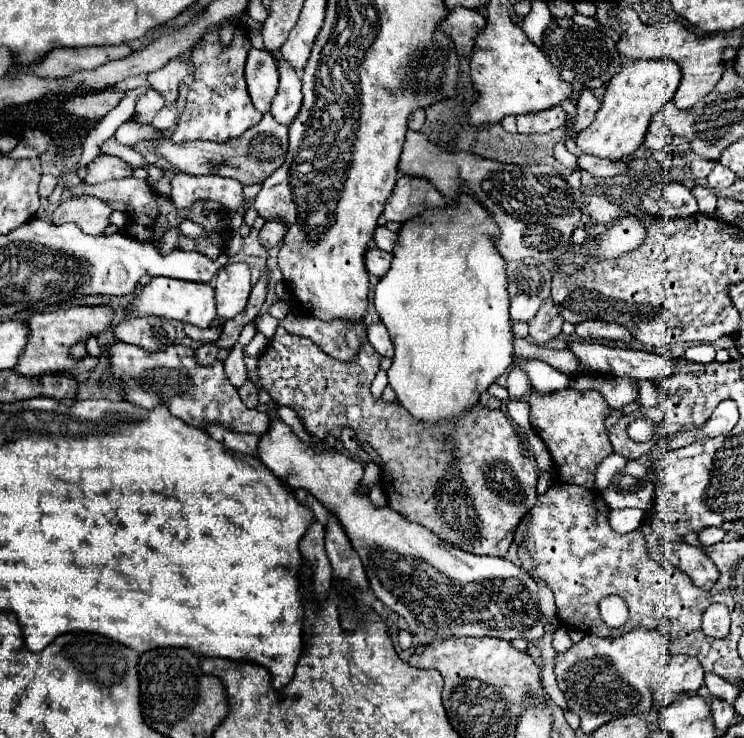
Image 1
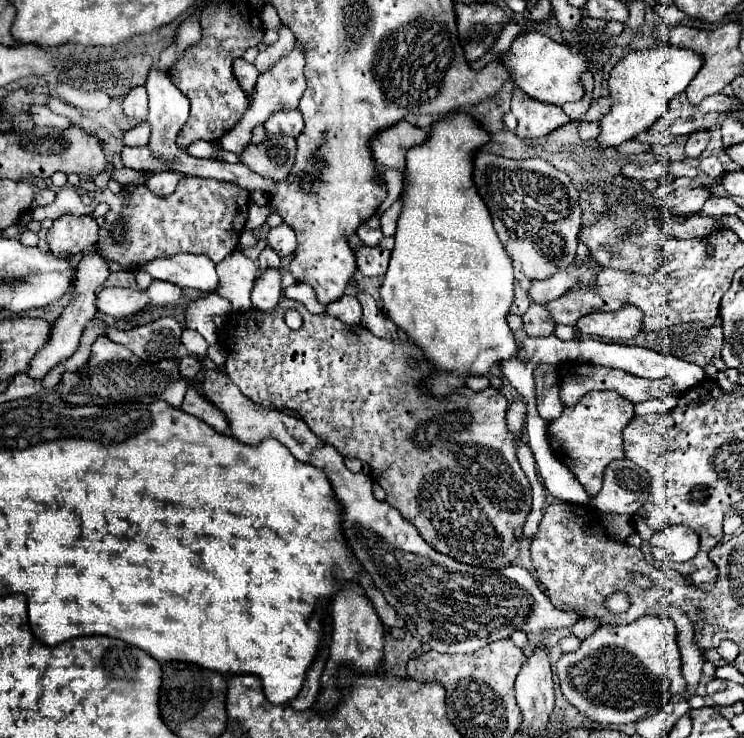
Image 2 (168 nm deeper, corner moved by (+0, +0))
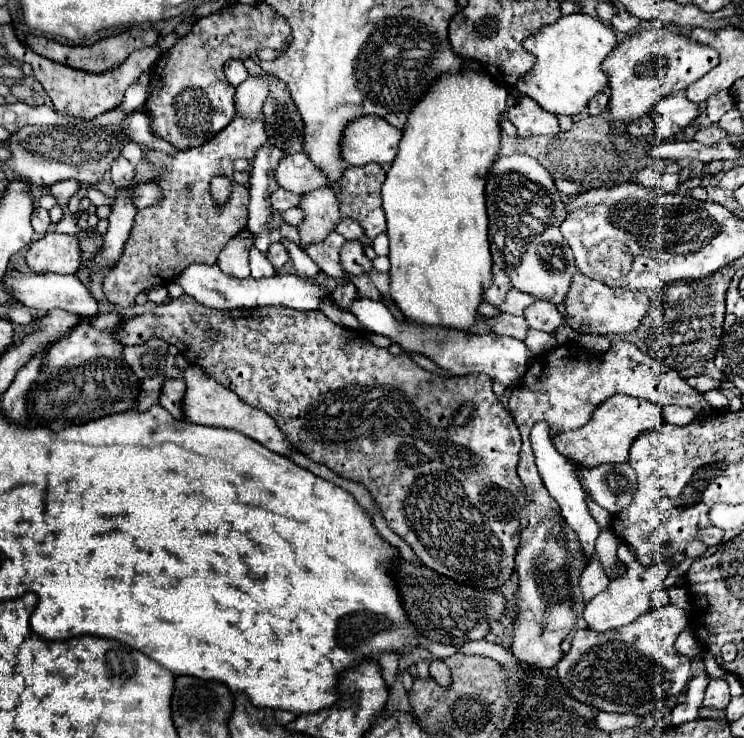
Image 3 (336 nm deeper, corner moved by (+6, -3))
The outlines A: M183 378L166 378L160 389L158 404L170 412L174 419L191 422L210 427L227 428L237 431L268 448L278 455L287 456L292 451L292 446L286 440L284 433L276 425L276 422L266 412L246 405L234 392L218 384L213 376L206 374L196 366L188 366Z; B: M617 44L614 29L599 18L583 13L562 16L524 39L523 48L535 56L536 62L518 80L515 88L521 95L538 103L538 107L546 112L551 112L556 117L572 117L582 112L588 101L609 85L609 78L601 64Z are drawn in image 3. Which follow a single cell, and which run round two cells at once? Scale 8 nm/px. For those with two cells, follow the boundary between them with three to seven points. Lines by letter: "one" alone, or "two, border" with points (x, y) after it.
A: two, border (183, 378), (185, 389), (180, 404), (184, 418)
B: one

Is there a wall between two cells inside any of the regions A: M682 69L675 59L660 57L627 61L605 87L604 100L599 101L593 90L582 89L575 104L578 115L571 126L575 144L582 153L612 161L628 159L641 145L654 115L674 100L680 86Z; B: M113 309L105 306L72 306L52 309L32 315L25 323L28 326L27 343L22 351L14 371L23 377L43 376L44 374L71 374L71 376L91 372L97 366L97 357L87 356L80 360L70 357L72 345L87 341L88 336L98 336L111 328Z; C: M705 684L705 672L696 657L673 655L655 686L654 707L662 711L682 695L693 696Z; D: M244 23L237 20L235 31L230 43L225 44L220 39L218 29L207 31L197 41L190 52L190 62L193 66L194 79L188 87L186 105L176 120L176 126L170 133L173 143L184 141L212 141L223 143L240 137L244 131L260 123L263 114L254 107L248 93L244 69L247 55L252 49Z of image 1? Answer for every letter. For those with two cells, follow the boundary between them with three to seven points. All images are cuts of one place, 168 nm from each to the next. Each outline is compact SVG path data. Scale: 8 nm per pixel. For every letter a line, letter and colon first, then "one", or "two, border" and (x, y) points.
A: two, border (601, 102), (590, 124), (575, 134)
B: one
C: one
D: one

